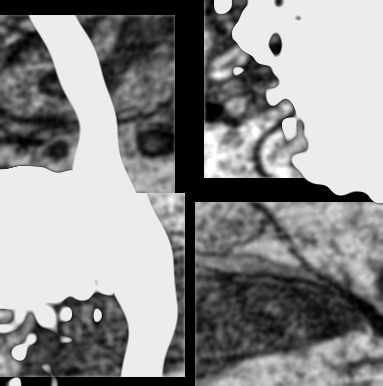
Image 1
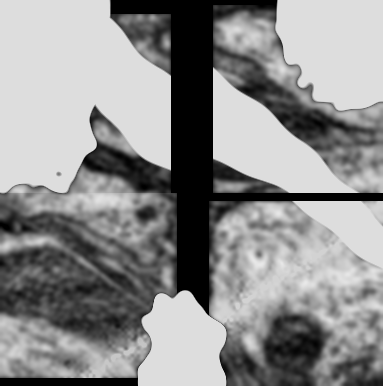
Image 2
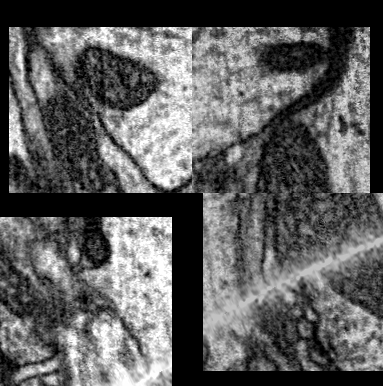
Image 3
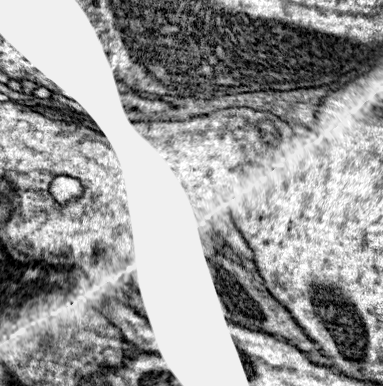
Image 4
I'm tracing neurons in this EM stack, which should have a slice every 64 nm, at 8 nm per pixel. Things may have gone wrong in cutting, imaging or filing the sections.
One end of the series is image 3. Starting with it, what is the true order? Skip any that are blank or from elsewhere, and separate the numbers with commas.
3, 1, 4, 2

